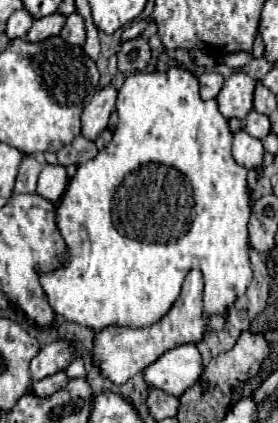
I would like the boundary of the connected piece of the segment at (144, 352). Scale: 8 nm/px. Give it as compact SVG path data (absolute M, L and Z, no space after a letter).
M191 271L183 283L183 289L181 289L181 295L179 299L173 303L173 307L169 309L169 313L157 321L155 325L151 327L145 327L145 329L129 329L129 327L105 327L101 331L95 333L95 341L93 341L93 363L99 367L101 375L113 383L127 383L129 377L133 377L135 373L141 373L145 367L149 367L151 363L155 363L165 351L177 347L177 345L183 345L183 343L199 343L207 331L207 325L205 325L205 319L201 317L201 311L203 311L203 279L201 279L201 273L199 271Z

